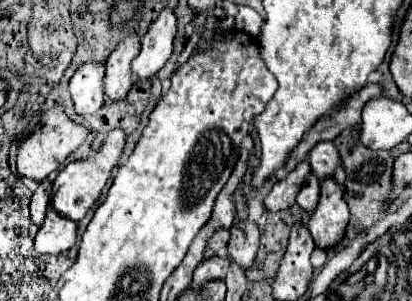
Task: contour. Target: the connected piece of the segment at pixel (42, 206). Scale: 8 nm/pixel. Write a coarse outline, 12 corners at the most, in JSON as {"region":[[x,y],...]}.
{"region":[[42,181],[30,201],[30,219],[44,223],[52,197],[52,183]]}

